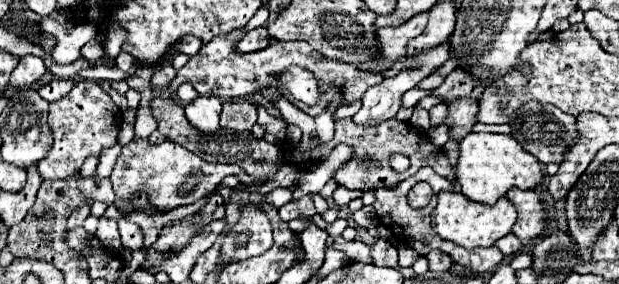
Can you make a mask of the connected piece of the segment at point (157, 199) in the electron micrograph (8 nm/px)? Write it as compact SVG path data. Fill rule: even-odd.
M135 136L123 147L109 181L113 183L113 191L115 191L115 199L117 199L115 207L119 209L119 213L127 215L127 213L139 211L137 207L131 205L131 197L135 193L147 193L151 199L151 205L157 211L171 211L181 205L191 205L191 203L207 197L209 193L213 193L213 189L217 189L221 179L227 175L237 175L239 183L243 183L243 185L249 185L249 183L261 185L251 175L247 175L239 165L205 163L203 159L199 159L197 155L193 155L191 151L187 151L185 147L181 147L173 141L165 141L161 145L151 145L149 139Z

